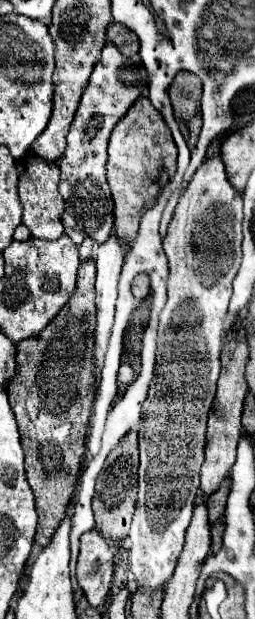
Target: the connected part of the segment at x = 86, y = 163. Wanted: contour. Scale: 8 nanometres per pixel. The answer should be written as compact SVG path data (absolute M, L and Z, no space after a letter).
M105 44L101 58L89 78L89 86L81 98L77 114L71 122L67 134L67 150L59 162L61 182L59 194L65 202L65 212L61 214L61 224L65 228L77 228L85 236L93 238L97 244L105 242L111 236L113 228L113 200L109 198L109 186L105 182L105 162L107 162L107 144L113 132L113 126L131 104L141 96L147 86L147 74L141 64L119 54L113 44Z

